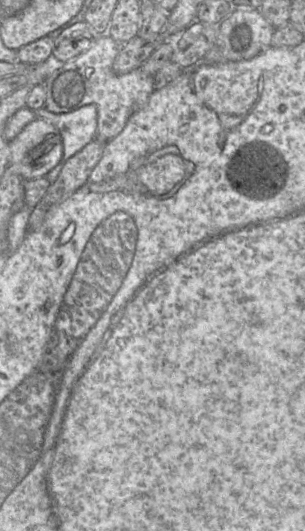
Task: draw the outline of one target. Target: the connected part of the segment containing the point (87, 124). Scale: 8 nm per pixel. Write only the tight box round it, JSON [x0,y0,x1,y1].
[33,104,97,184]

